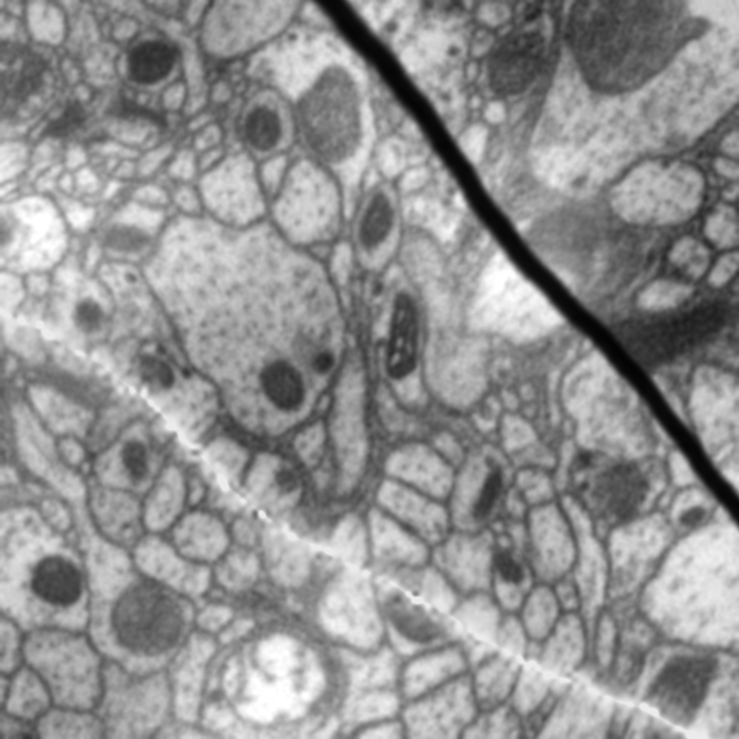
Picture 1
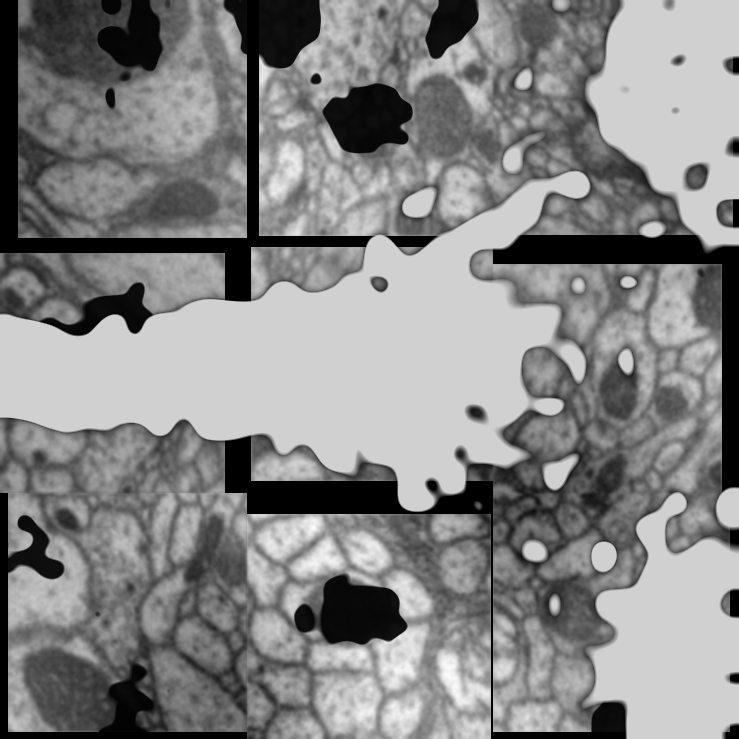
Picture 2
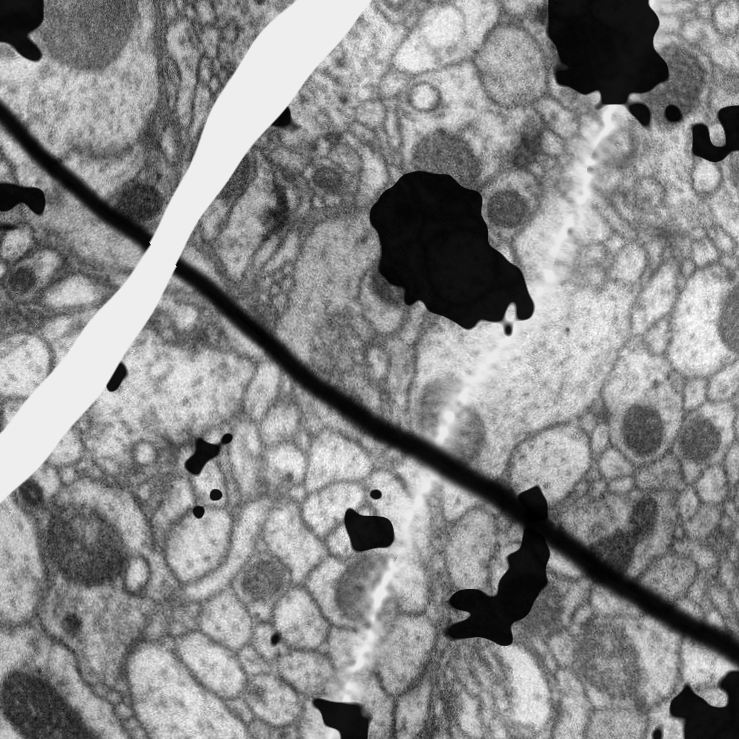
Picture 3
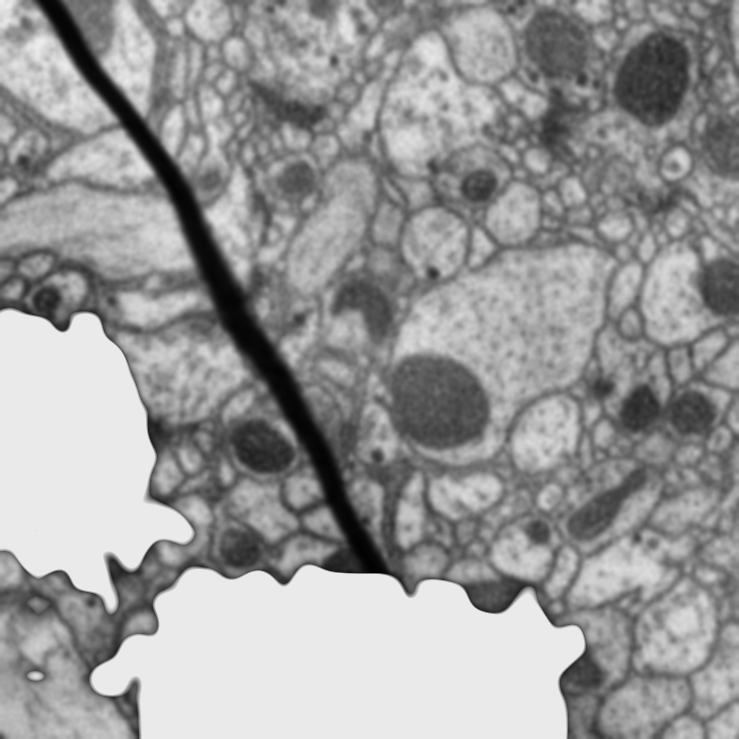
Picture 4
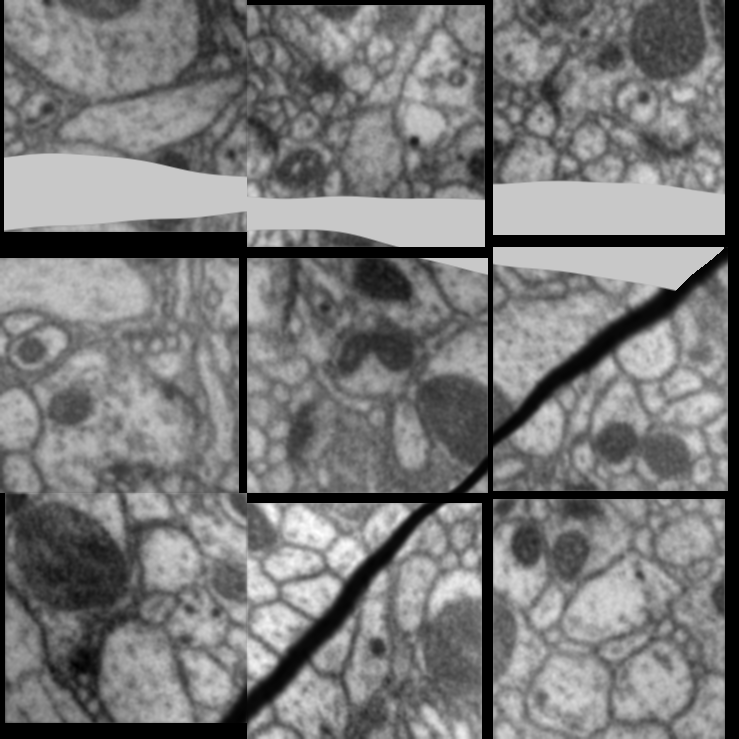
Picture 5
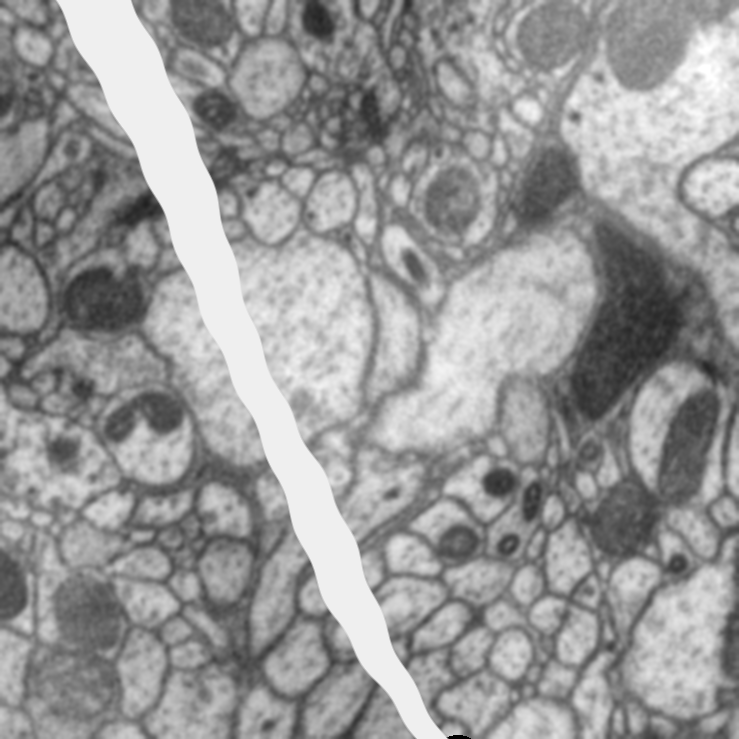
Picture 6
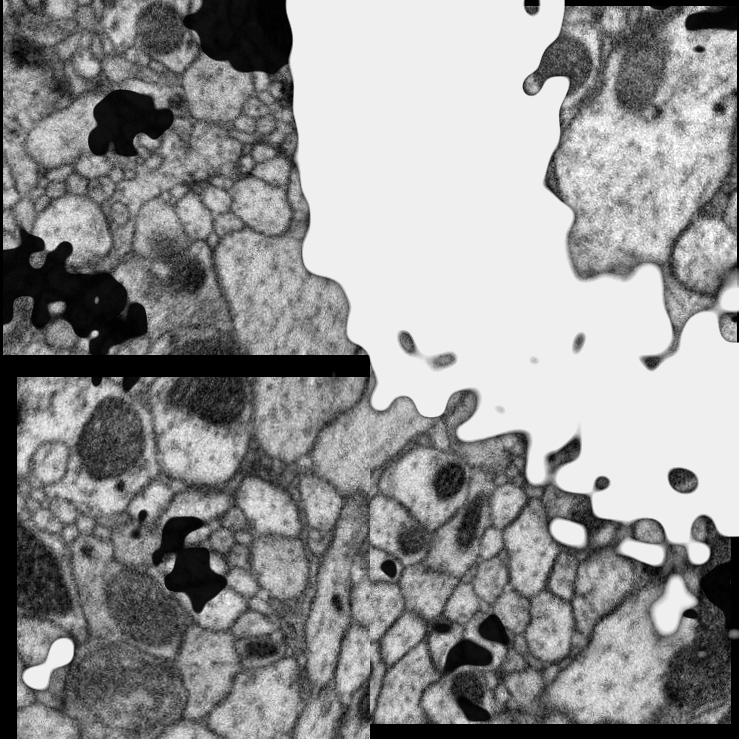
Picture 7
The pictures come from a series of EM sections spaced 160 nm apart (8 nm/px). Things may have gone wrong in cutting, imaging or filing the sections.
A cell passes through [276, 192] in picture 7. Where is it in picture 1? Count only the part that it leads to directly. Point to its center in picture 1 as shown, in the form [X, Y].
[232, 191]

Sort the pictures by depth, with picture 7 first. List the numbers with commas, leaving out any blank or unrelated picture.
7, 6, 1, 2, 3, 4, 5

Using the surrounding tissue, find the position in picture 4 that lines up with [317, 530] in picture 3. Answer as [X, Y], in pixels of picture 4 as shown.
[304, 512]

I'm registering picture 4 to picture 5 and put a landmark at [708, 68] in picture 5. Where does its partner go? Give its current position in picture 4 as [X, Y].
[694, 123]

